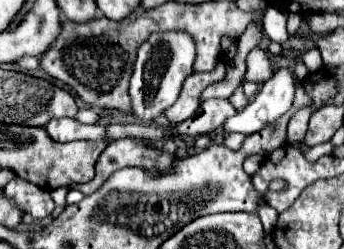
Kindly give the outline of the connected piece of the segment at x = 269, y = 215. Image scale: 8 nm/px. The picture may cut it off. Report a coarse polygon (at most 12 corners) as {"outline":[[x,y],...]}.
{"outline":[[258,204],[256,214],[260,216],[264,230],[274,228],[278,212],[268,204]]}

